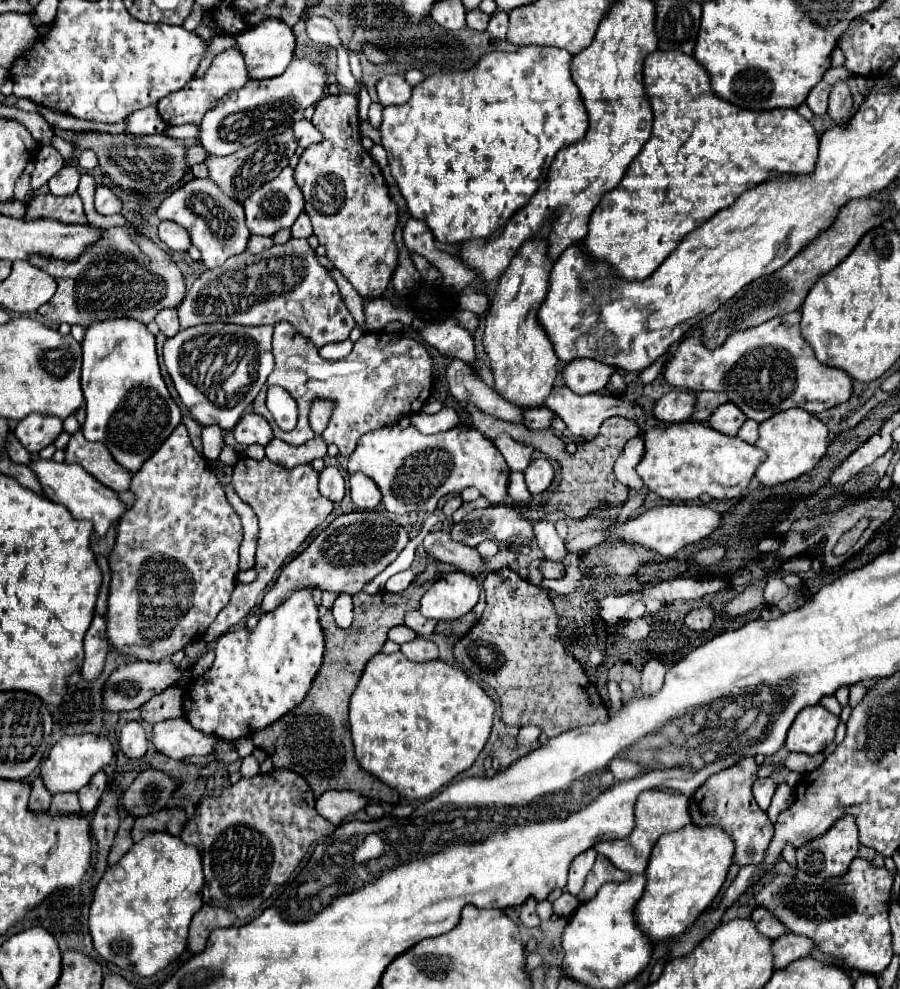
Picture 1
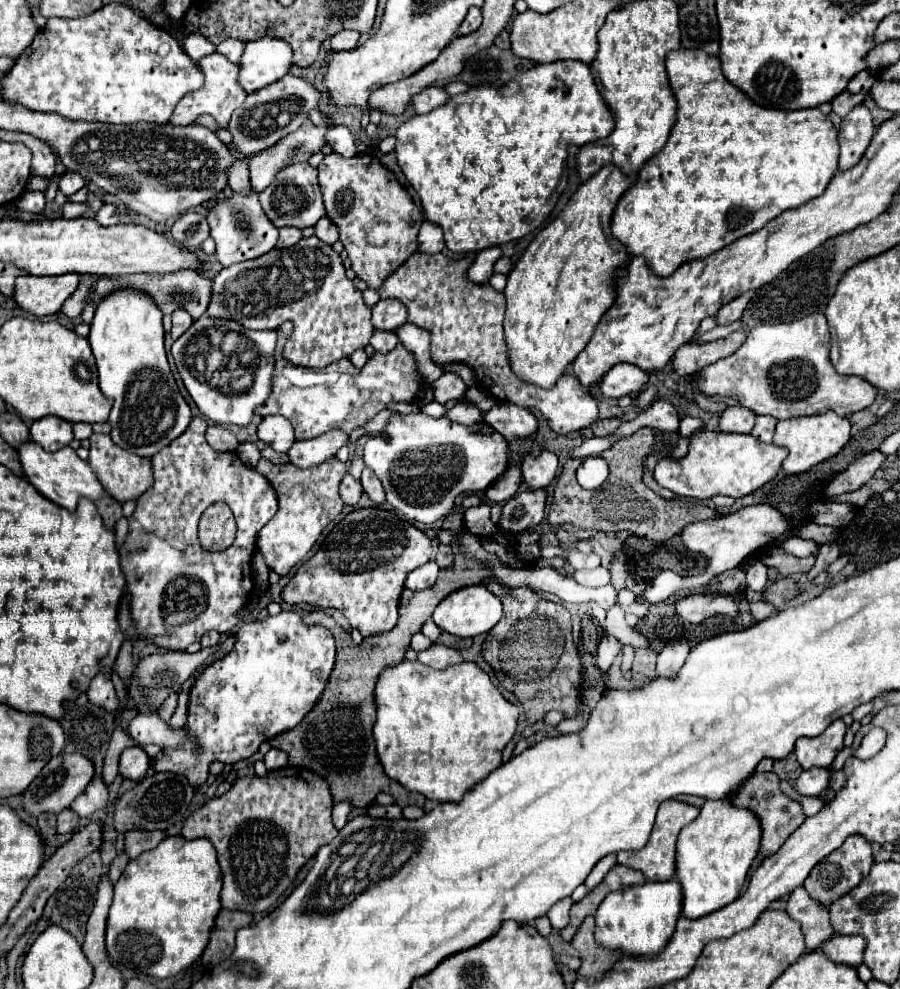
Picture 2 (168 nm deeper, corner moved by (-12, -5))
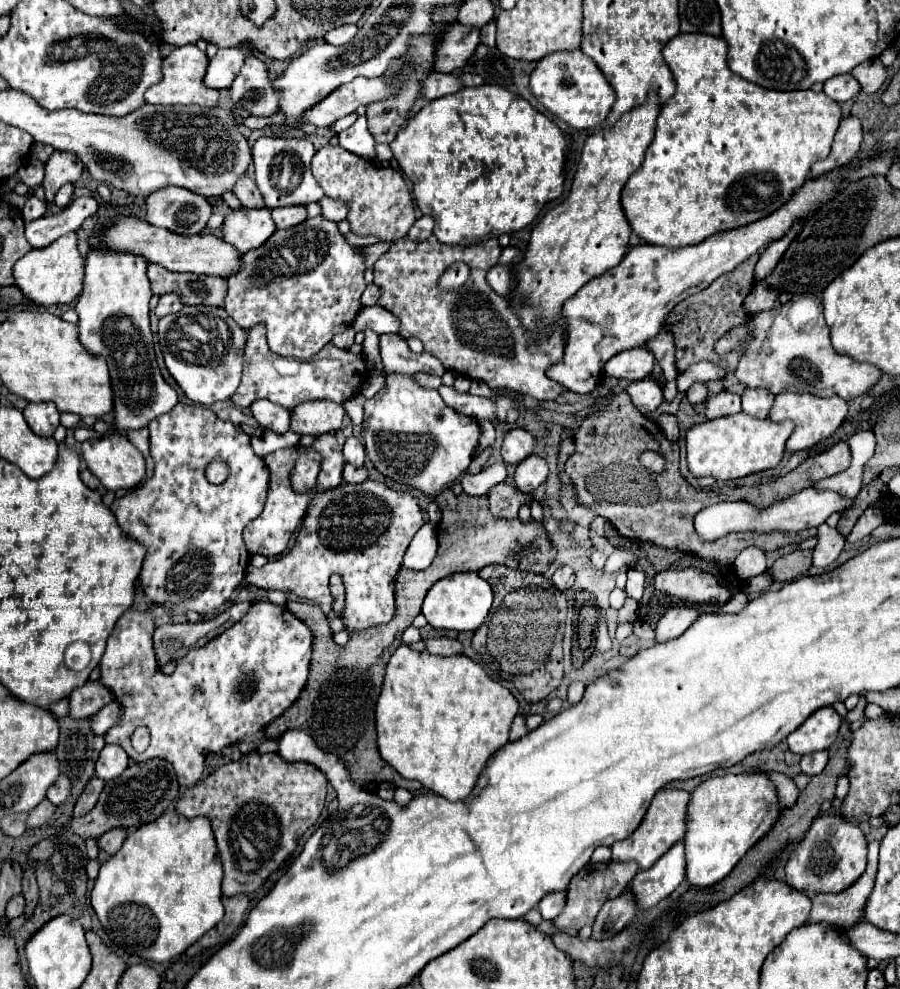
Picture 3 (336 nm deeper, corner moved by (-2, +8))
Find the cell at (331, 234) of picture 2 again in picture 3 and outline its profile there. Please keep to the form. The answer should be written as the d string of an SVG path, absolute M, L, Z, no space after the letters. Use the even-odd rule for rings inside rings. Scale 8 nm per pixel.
M322 197L320 199L320 215L330 219L330 221L342 221L346 217L346 207L342 205L342 201L336 201L336 199L330 199L330 197Z

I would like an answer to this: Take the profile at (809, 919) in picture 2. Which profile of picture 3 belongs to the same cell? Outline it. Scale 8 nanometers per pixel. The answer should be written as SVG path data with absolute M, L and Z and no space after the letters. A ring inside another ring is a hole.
M880 841L868 843L868 867L852 887L840 893L818 893L816 897L812 897L810 923L826 923L834 929L844 929L848 925L854 925L856 921L862 921L860 905L864 905L864 897L868 897L868 893L872 891L872 881L876 877L878 865L878 847Z

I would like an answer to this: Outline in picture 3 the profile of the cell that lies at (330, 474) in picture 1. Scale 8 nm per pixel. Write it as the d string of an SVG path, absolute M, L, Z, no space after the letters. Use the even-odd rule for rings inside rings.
M344 465L344 471L342 471L342 483L362 483L362 481L366 481L366 477L368 477L368 473L366 473L366 469L362 467L362 469L358 469L358 467L354 467L354 465Z

